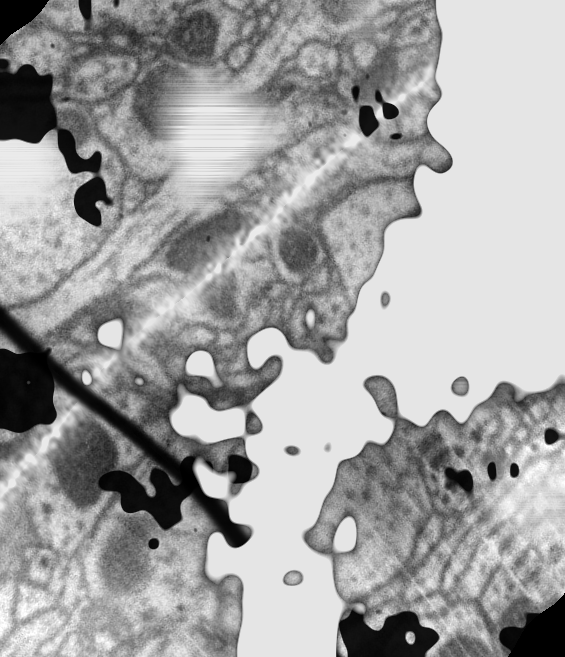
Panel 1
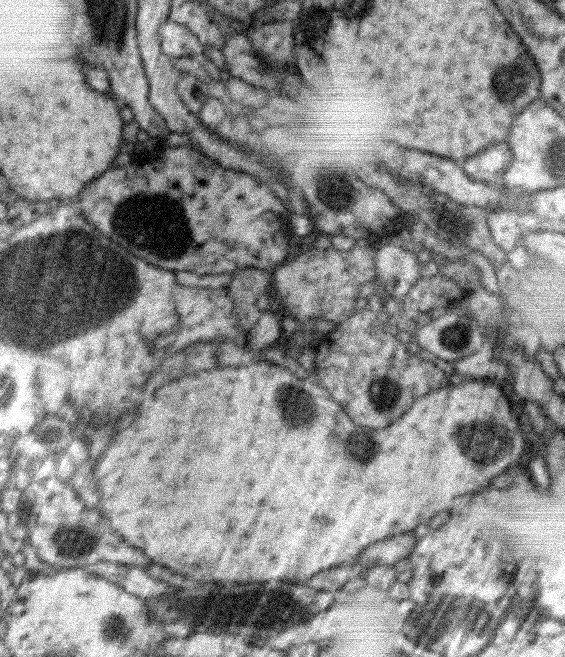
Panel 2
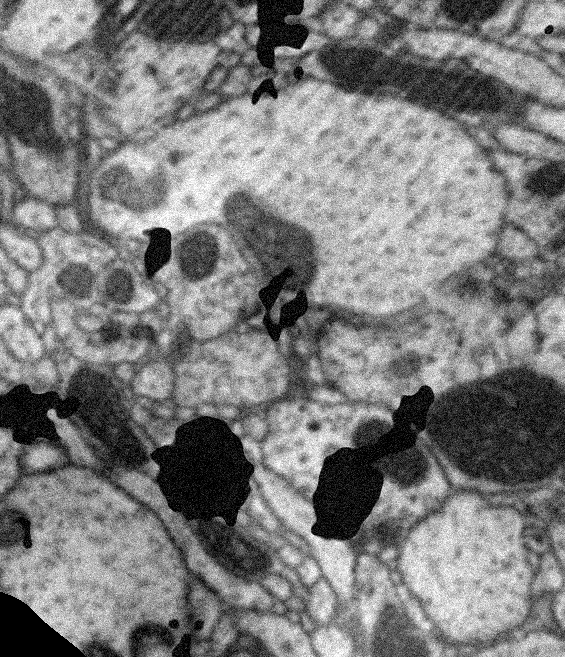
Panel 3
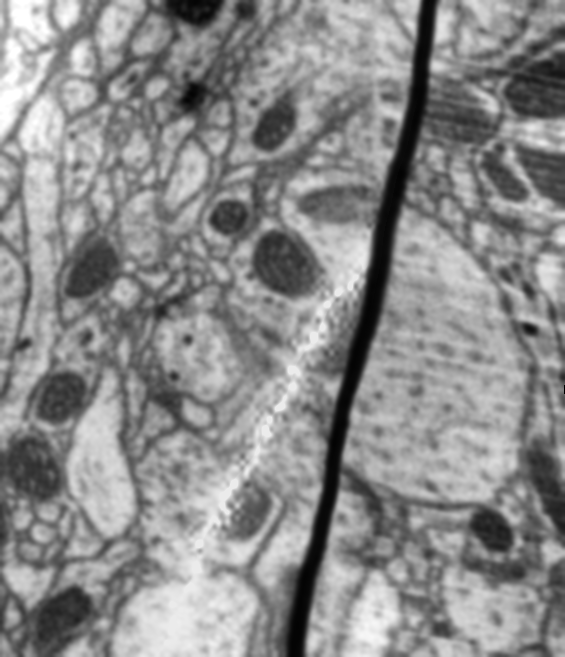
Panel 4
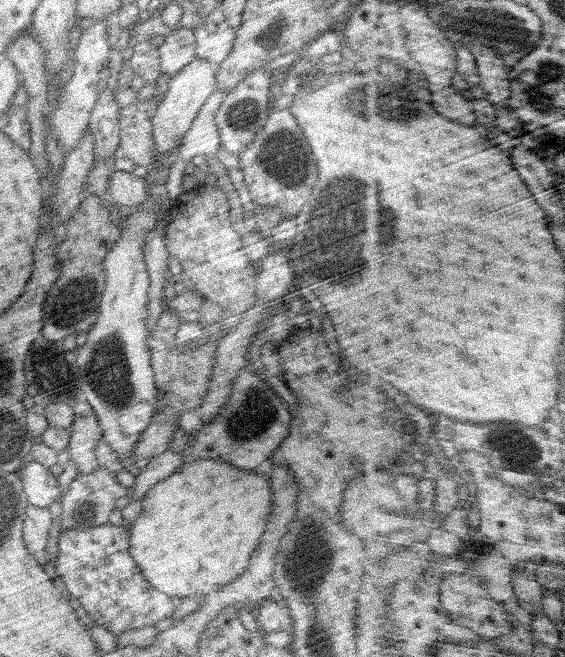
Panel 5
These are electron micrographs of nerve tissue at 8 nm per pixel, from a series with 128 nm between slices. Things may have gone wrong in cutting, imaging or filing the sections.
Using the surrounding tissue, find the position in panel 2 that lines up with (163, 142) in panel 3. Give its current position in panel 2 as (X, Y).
(447, 493)

